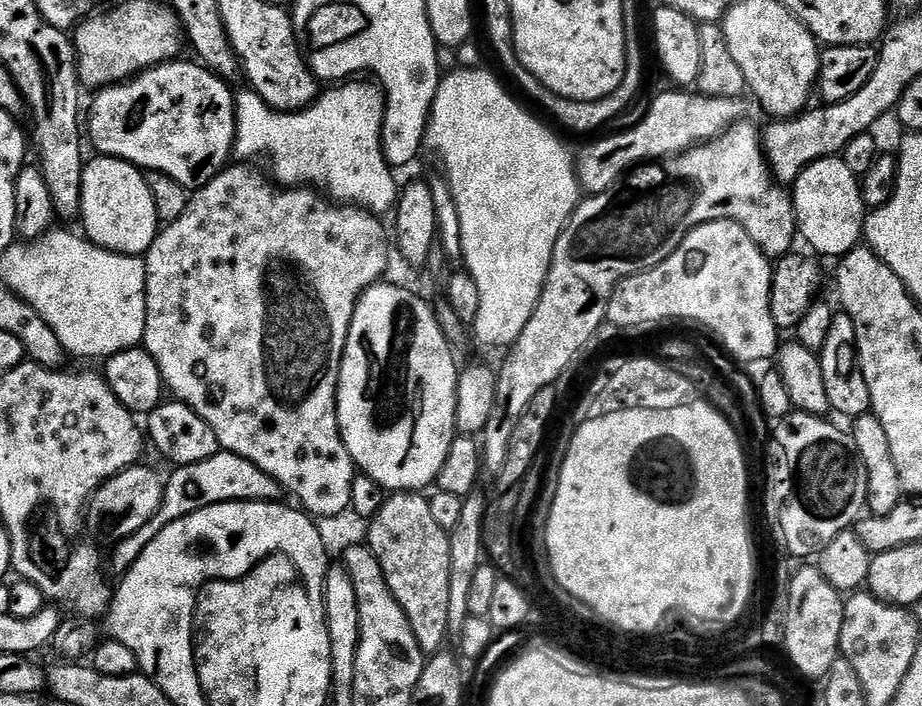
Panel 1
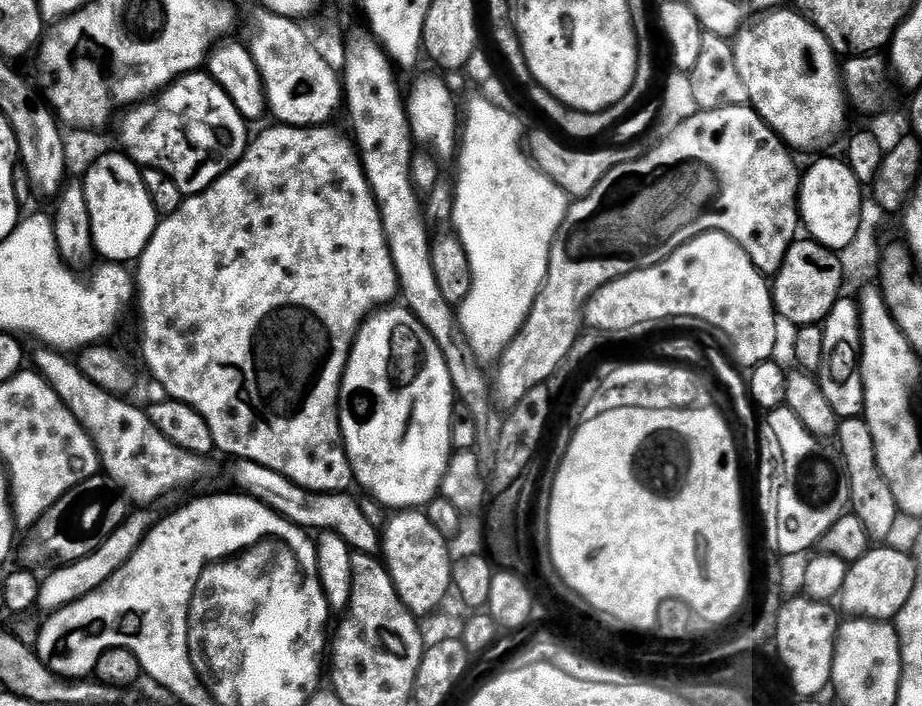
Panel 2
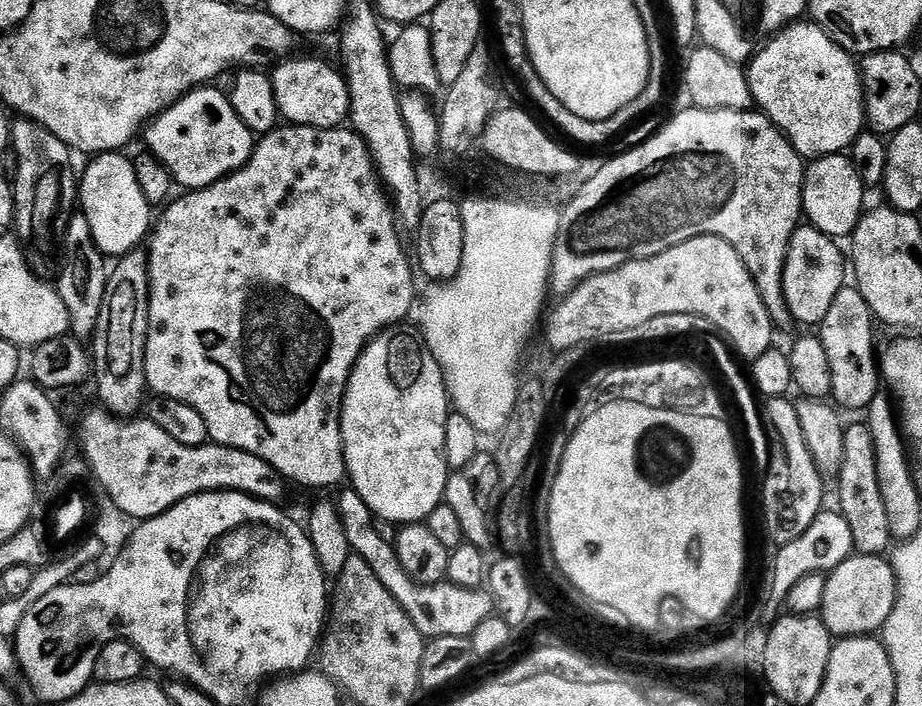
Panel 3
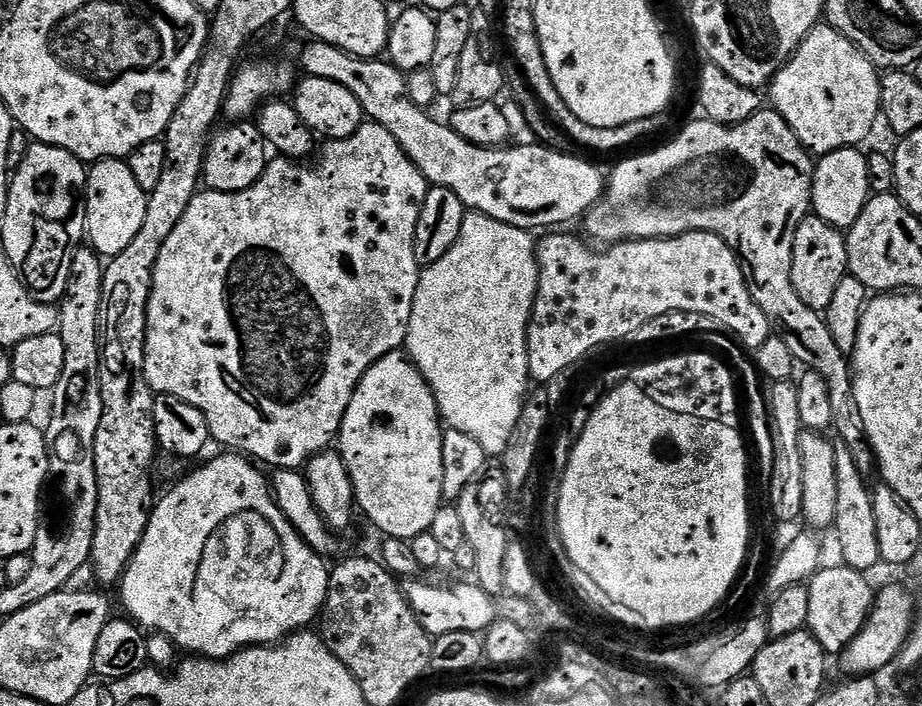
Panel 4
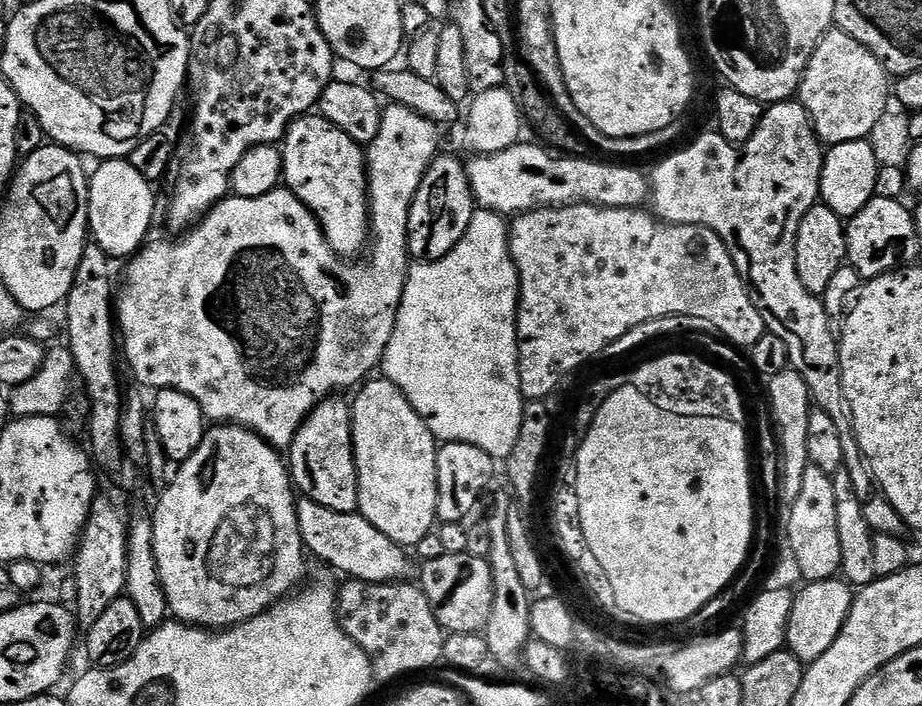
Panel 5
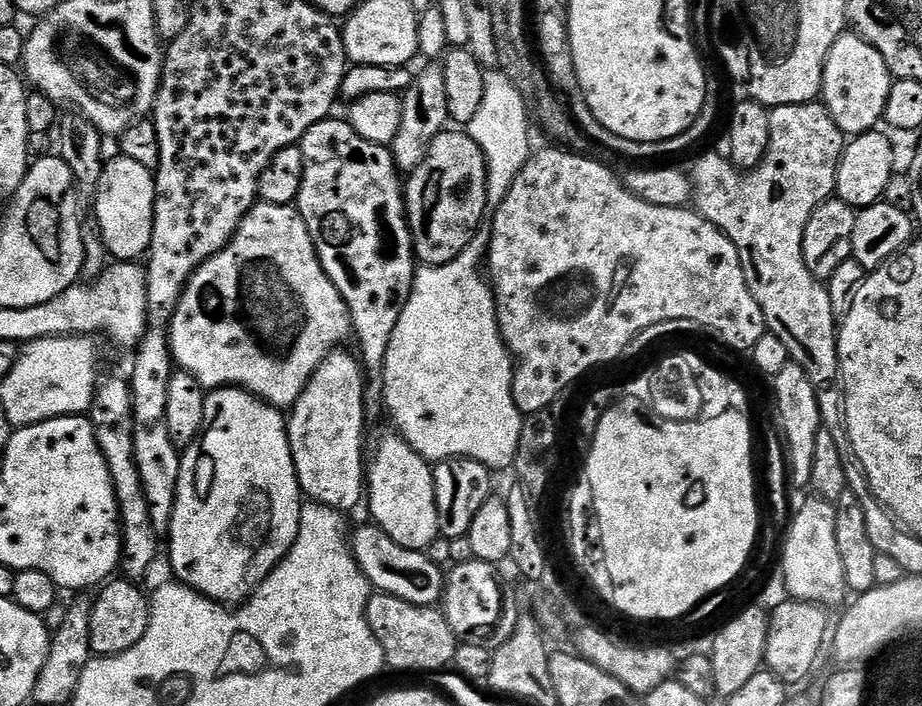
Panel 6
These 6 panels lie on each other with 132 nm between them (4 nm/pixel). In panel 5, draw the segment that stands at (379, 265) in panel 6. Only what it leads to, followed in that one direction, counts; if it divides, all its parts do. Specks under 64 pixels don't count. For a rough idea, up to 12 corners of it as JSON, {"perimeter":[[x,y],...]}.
{"perimeter":[[326,117],[288,125],[283,183],[341,258],[370,240],[365,149]]}

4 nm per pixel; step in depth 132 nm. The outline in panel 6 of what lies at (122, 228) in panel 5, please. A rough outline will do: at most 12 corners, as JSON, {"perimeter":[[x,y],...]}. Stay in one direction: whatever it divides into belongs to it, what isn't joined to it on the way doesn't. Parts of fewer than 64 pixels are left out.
{"perimeter":[[117,155],[96,187],[107,255],[136,262],[154,230],[153,169]]}

